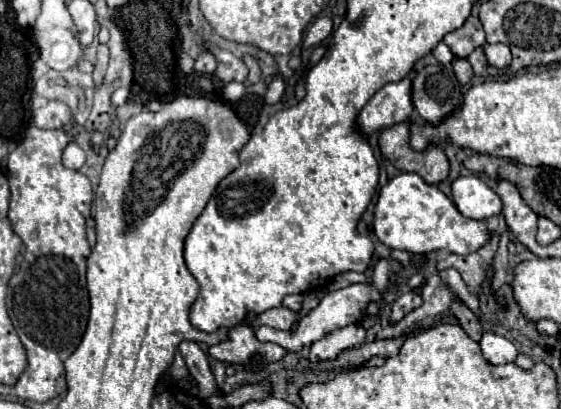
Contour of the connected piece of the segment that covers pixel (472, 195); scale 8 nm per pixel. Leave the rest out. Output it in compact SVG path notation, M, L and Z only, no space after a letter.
M459 176L451 186L451 200L463 216L485 220L501 212L499 196L479 176Z

